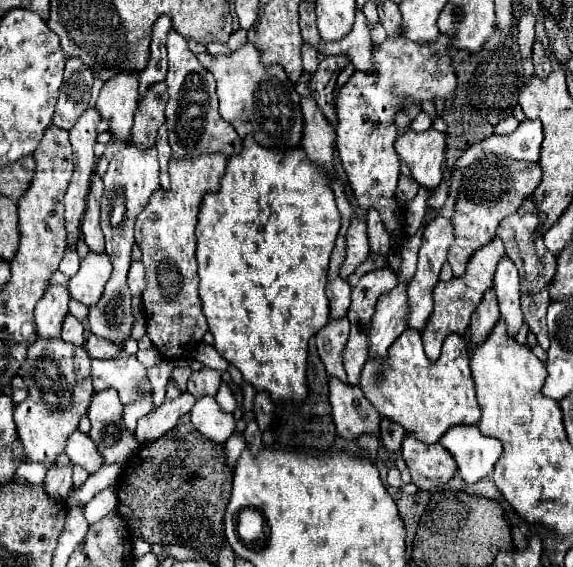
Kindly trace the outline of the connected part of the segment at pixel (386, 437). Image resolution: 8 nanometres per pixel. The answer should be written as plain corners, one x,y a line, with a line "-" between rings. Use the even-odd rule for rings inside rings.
381,418
381,440
387,450
399,450
405,436
405,428
397,426
389,418

